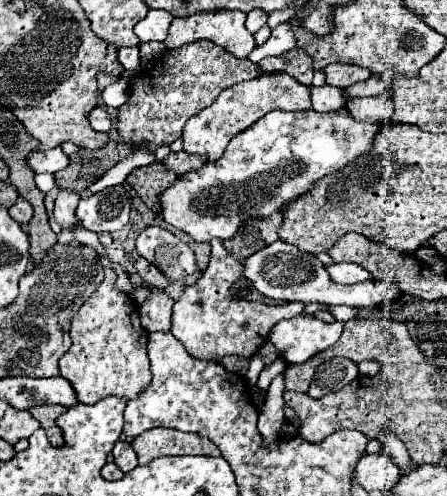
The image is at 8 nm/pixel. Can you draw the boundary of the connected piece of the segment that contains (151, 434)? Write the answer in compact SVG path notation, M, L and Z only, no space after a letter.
M149 429L135 437L131 445L139 457L139 465L161 456L221 455L211 439L205 439L197 433L181 433L177 429Z

